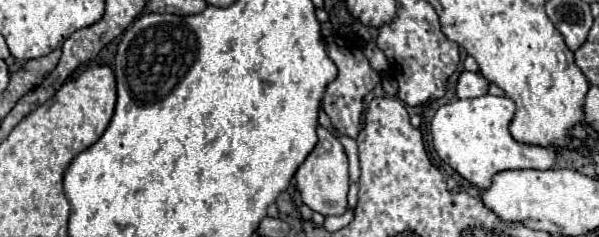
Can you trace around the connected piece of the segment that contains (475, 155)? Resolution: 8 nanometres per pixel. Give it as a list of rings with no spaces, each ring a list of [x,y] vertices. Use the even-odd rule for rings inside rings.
[[[490,93],[474,99],[458,99],[442,105],[432,117],[432,137],[436,153],[458,171],[466,181],[480,189],[492,185],[492,177],[508,169],[550,169],[556,163],[558,151],[554,147],[522,145],[512,139],[508,121],[514,115],[514,101],[508,97],[494,97]]]

